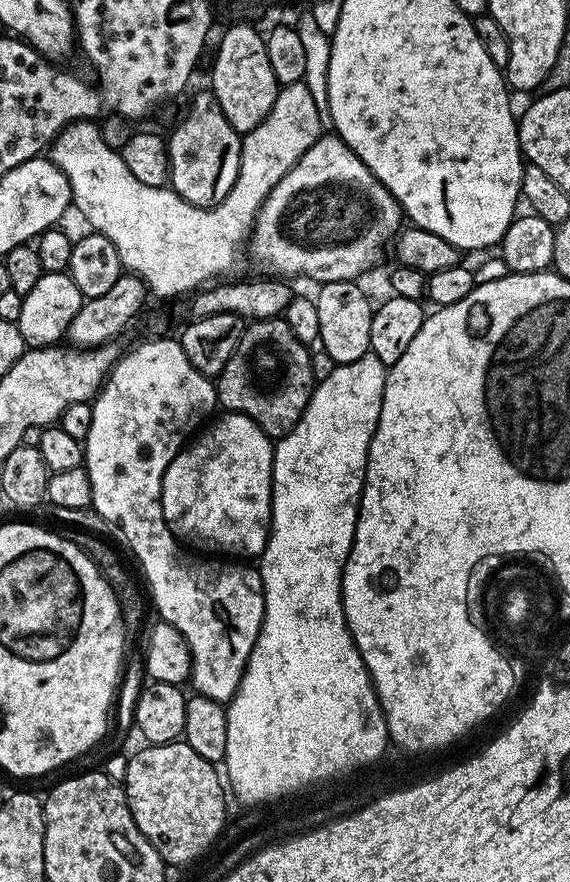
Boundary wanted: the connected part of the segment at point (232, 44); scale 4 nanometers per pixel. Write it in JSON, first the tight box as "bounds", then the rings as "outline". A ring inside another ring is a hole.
{"bounds":[210,22,278,134],"outline":[[[236,22],[224,32],[220,45],[216,48],[216,61],[212,64],[212,85],[210,91],[215,96],[226,122],[234,130],[247,134],[254,130],[270,114],[276,101],[278,85],[274,70],[270,70],[270,58],[266,58],[264,36],[256,33],[251,23]]]}

